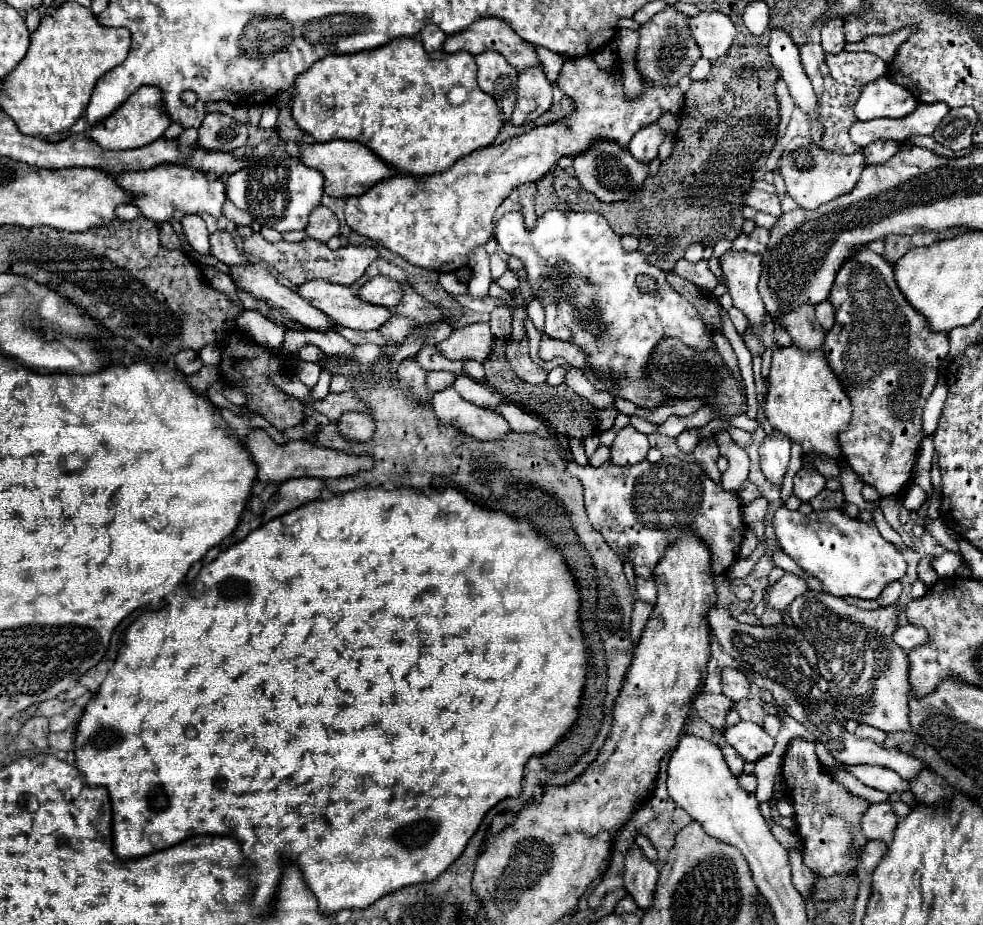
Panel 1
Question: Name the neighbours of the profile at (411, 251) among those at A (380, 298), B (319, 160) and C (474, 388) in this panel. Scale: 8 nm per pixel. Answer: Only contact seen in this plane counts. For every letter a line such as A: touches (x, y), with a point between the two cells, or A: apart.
A: apart
B: touches (374, 184)
C: apart

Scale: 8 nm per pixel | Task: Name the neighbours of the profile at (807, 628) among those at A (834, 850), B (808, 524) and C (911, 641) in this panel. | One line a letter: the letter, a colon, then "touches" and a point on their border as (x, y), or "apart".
A: apart
B: touches (833, 594)
C: touches (895, 642)

